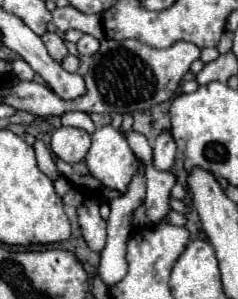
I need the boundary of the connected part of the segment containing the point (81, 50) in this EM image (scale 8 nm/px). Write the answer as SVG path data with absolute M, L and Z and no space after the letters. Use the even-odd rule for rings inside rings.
M84 34L84 36L76 42L76 46L78 46L78 54L80 54L80 56L86 56L86 54L94 54L100 44L98 44L98 40L96 40L94 36Z

